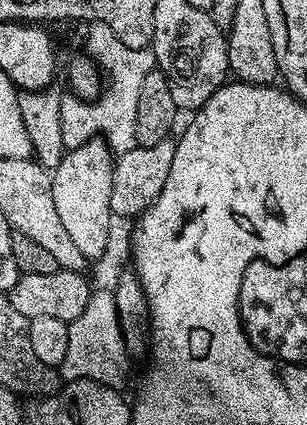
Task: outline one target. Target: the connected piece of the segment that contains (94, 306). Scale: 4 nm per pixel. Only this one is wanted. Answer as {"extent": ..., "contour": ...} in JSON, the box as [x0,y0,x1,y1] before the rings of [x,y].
{"extent":[61,289,128,389],"contour":[[[93,289],[84,313],[68,324],[68,349],[62,361],[61,373],[70,380],[80,378],[92,379],[104,383],[106,387],[123,389],[124,366],[128,351],[123,340],[122,329],[119,326],[119,314],[116,312],[116,302],[111,289]]]}

